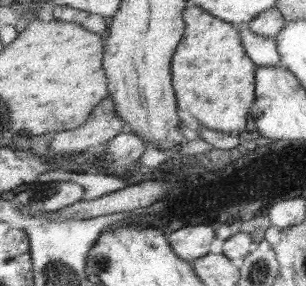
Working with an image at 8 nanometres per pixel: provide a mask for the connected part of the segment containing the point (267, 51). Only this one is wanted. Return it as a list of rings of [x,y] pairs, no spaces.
[[[249,23],[238,24],[237,28],[241,30],[241,38],[243,38],[246,52],[257,66],[269,65],[274,67],[282,64],[282,56],[279,54],[275,38],[251,31]]]

